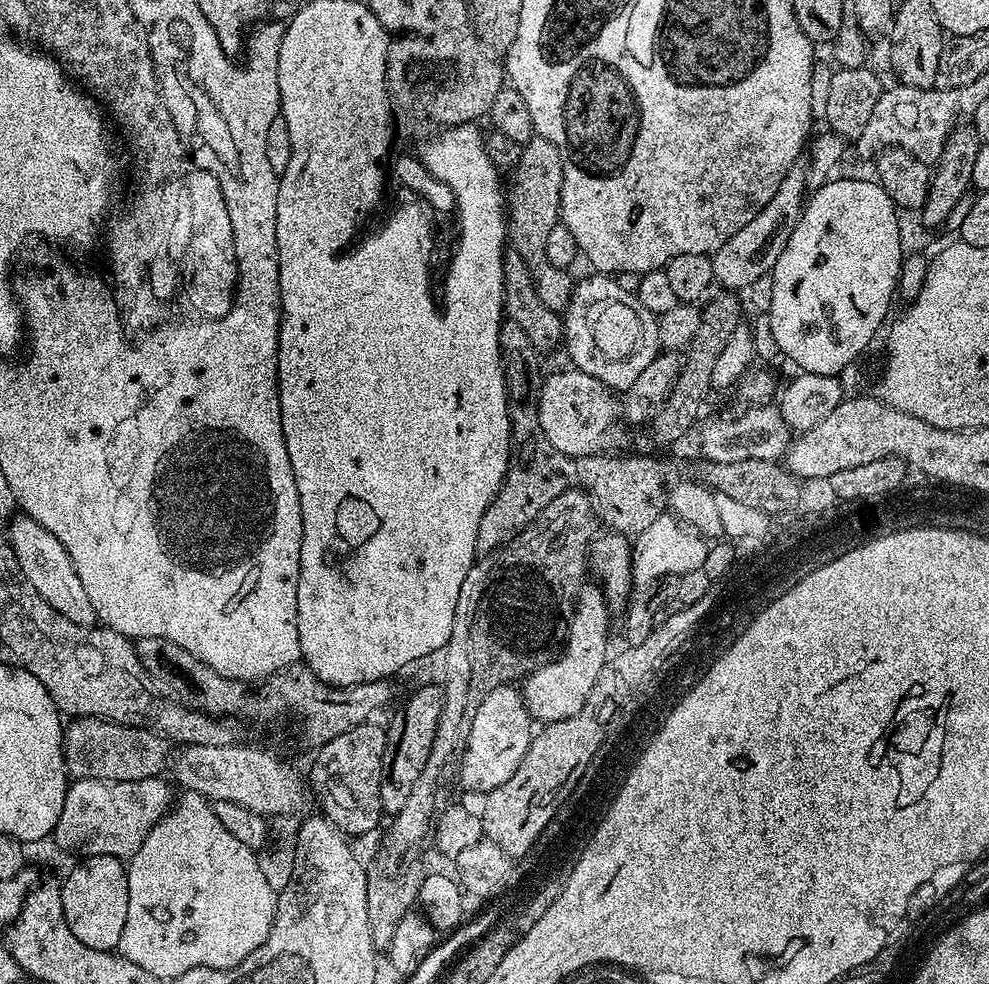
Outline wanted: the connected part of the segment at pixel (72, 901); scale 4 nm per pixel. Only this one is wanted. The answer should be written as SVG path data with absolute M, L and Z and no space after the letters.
M90 856L79 861L80 865L60 884L62 910L74 938L90 950L110 952L120 947L122 926L126 926L128 915L128 870L125 861L119 856Z

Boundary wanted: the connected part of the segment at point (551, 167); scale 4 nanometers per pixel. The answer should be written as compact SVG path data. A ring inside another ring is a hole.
M535 135L529 144L523 145L521 150L521 158L510 170L509 178L506 180L506 240L510 245L511 251L517 252L522 258L522 262L530 270L532 281L534 282L534 290L538 290L538 298L542 298L545 306L550 306L550 310L554 310L557 314L563 313L567 308L572 290L574 287L573 277L568 277L569 273L563 268L555 268L550 262L550 258L546 258L546 238L550 235L550 230L554 230L554 226L561 223L560 218L560 199L562 198L562 158L558 154L558 150L554 146L554 142L550 142L546 138Z

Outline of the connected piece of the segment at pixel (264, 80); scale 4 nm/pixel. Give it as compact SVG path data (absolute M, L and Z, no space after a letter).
M196 16L194 58L210 68L206 76L208 88L220 100L224 114L228 114L228 192L222 197L226 214L268 216L270 222L276 222L280 177L266 158L266 130L270 130L270 122L280 115L278 50L283 37L284 24L275 18L253 27L246 40L248 61L244 68L239 68L233 57L222 50L214 26Z

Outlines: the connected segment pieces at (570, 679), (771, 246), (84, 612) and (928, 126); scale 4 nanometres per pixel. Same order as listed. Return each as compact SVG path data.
M596 582L585 583L576 597L576 607L572 609L572 621L568 624L562 651L523 681L524 705L528 707L533 721L553 724L578 714L578 710L586 706L586 698L590 698L590 690L594 690L594 682L598 679L598 670L602 670L610 655L608 615L610 609L604 598L604 589Z
M793 170L785 174L774 198L770 198L766 207L757 216L750 218L750 222L746 222L746 226L742 226L742 230L738 230L738 234L734 234L734 238L730 238L730 242L726 242L726 246L722 246L718 251L711 253L714 281L717 285L721 284L724 287L721 289L740 290L736 288L748 288L751 284L758 283L763 276L765 279L771 273L773 266L778 262L778 254L782 254L782 250L786 250L786 242L790 242L790 234L794 234L794 226L798 226L800 216L804 213L806 203L804 184L806 185L806 176L803 171Z
M23 514L17 515L6 529L8 543L12 545L18 558L18 566L22 566L22 574L26 574L26 582L62 614L62 618L70 618L78 624L92 626L97 623L96 611L90 602L90 594L86 594L86 586L82 586L82 578L78 578L78 570L74 570L74 562L70 562L70 554L66 554L66 546L46 530L37 520Z
M897 83L895 87L885 87L881 91L878 106L874 106L870 122L866 122L866 133L885 132L888 135L887 143L891 147L914 154L914 158L926 165L935 165L936 159L942 154L942 146L946 146L948 133L961 119L960 103L963 102L965 93L959 88L933 90L902 83Z

